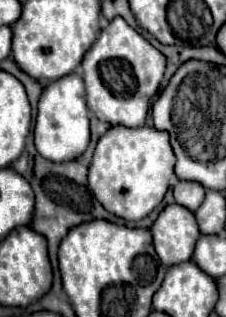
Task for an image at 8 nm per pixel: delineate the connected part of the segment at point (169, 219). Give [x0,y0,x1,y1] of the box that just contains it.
[150,204,200,266]

